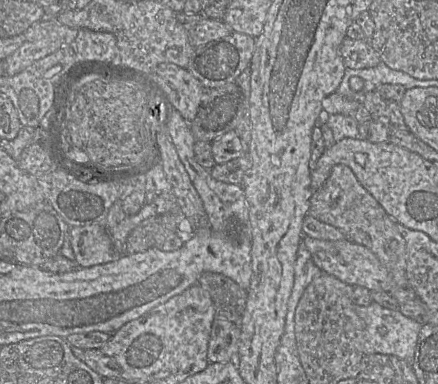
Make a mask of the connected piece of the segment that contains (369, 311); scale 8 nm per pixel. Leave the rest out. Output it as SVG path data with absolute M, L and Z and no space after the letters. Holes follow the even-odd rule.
M375 301L367 306L355 304L355 311L365 323L364 354L394 355L406 361L413 359L422 323ZM381 327L386 329L385 334L379 333Z

